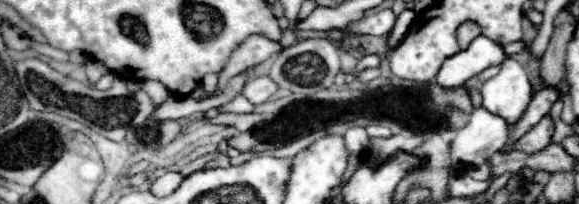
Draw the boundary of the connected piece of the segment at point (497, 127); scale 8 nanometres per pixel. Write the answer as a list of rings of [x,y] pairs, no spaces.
[[[483,106],[475,108],[471,114],[471,120],[465,128],[461,128],[455,138],[451,140],[451,154],[453,154],[453,166],[455,168],[463,168],[469,176],[473,176],[475,180],[485,180],[491,182],[493,174],[489,168],[489,158],[499,152],[501,148],[505,148],[505,144],[509,142],[511,134],[515,130],[515,124],[509,124],[505,118],[487,112]]]

